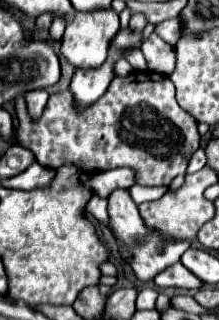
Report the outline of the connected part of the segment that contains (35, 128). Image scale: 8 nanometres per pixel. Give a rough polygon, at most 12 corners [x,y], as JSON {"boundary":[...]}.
{"boundary":[[114,77],[74,113],[16,99],[20,145],[48,169],[130,167],[170,185],[200,149],[168,77]]}

